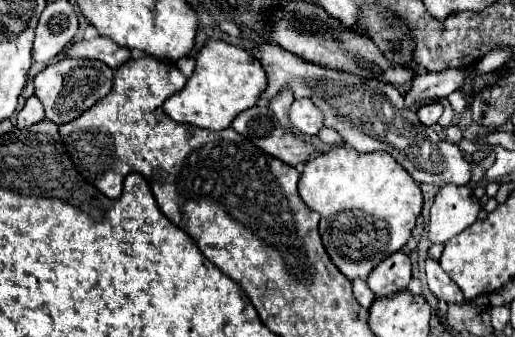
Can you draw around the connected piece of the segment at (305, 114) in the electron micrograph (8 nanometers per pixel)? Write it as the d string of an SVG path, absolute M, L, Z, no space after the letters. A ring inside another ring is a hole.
M300 98L300 100L294 100L290 108L290 122L298 132L316 136L324 128L324 114L320 112L320 108L314 106L312 100Z

